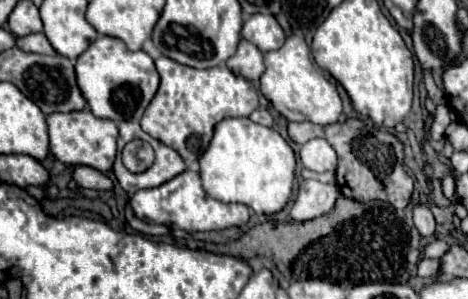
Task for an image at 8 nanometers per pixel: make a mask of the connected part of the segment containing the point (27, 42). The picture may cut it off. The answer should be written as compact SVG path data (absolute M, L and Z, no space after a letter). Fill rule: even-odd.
M30 33L26 37L16 37L16 45L26 53L44 53L44 55L56 53L44 33Z

